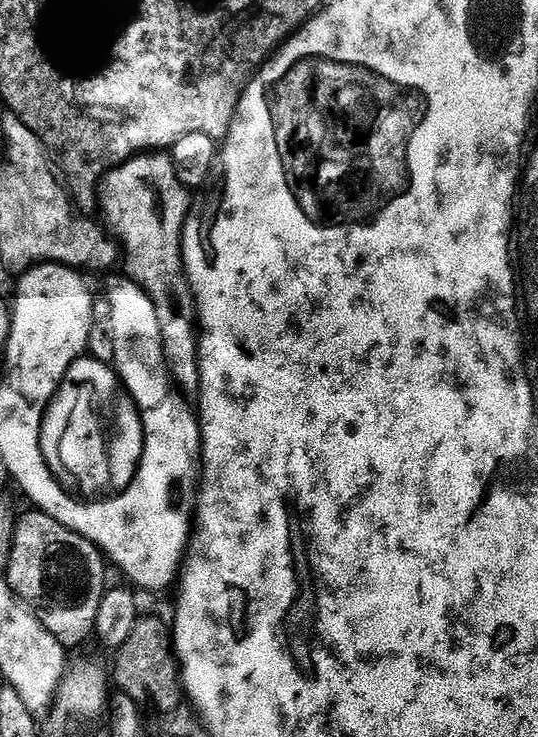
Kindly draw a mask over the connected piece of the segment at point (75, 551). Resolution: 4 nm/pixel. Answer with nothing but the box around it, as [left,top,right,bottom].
[6,510,105,646]

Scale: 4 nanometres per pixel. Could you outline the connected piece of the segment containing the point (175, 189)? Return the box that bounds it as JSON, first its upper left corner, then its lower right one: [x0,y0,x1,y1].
[98,154,190,248]

